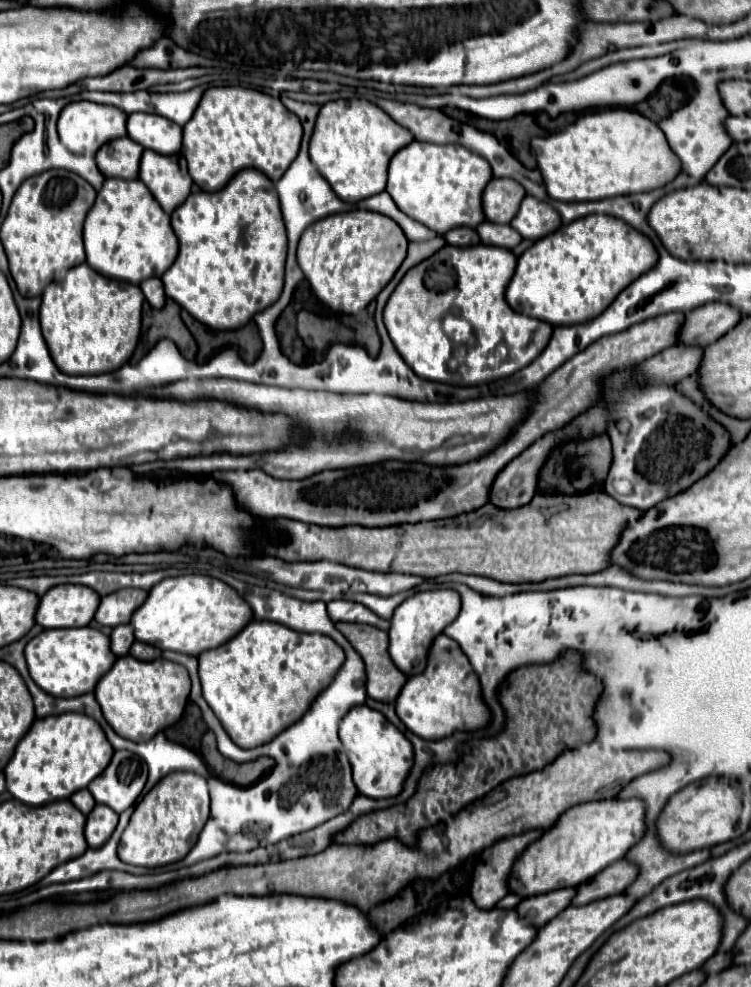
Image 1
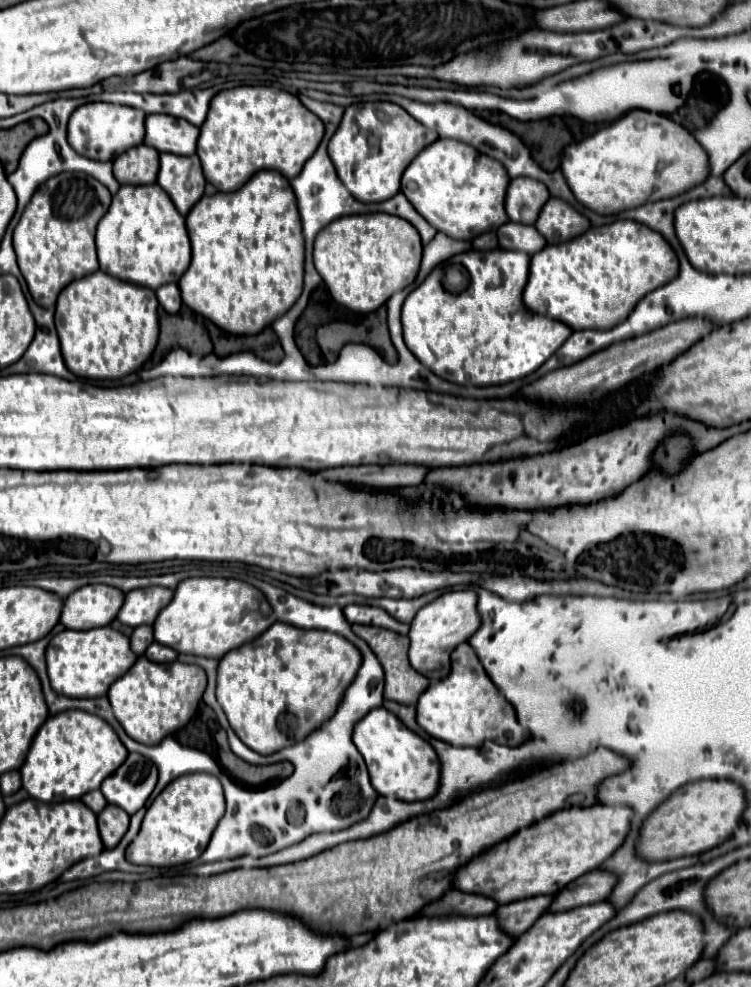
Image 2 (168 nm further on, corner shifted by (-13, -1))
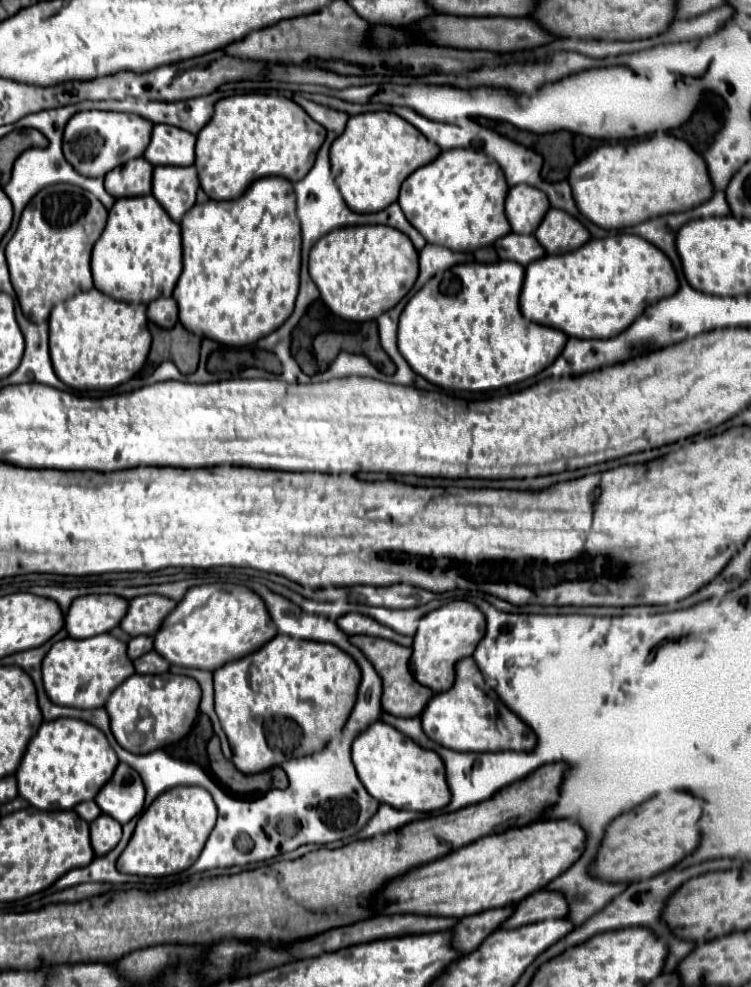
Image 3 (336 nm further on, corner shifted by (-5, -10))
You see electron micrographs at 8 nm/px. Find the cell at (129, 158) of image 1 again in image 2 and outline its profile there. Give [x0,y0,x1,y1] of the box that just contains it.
[113,144,159,184]

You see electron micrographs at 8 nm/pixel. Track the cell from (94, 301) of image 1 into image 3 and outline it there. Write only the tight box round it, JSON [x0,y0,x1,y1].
[49,289,151,391]

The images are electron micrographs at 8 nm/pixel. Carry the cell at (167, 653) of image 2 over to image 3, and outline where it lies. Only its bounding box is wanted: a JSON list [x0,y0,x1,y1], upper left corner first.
[133,651,169,675]

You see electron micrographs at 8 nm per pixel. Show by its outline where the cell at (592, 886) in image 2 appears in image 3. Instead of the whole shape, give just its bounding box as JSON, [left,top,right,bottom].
[501,891,569,929]

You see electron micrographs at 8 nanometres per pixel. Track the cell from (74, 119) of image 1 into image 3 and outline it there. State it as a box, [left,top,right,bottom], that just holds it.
[63,111,151,177]

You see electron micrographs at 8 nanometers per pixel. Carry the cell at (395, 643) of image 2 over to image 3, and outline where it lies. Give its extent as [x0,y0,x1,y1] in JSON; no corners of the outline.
[351,635,433,717]

